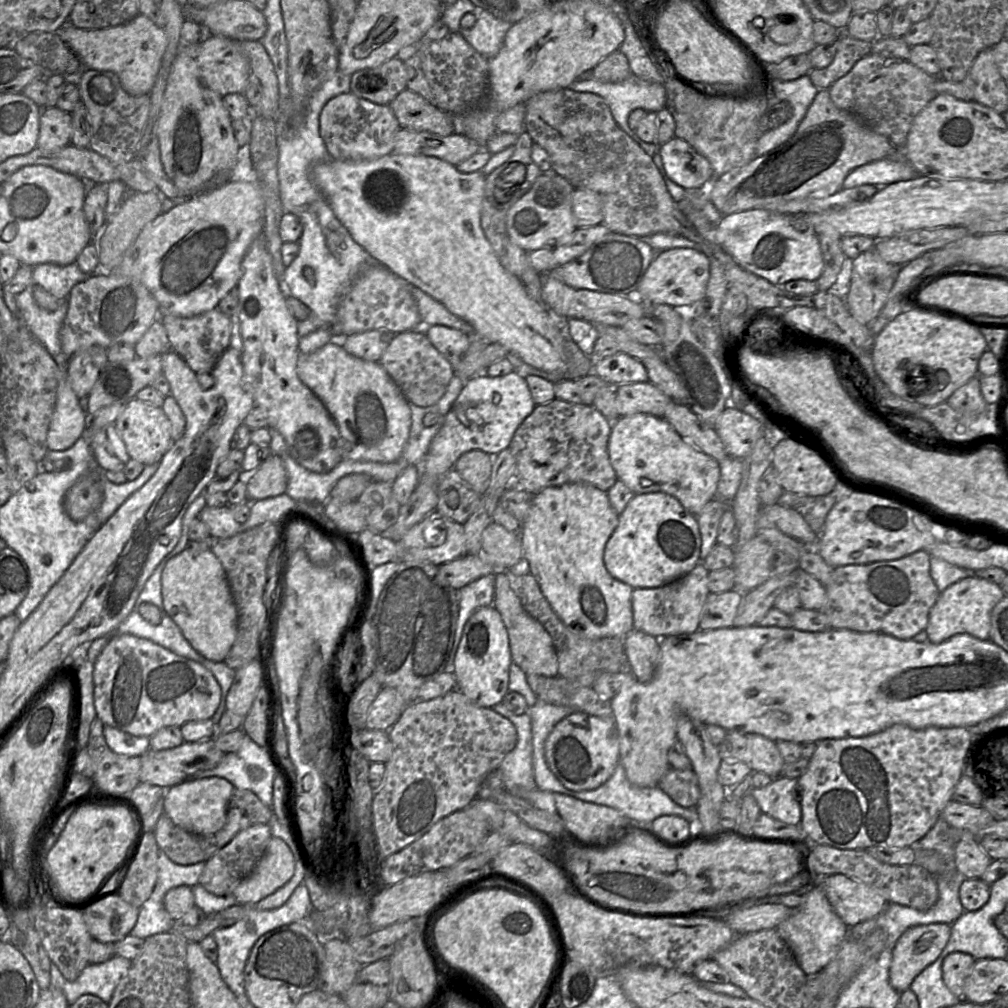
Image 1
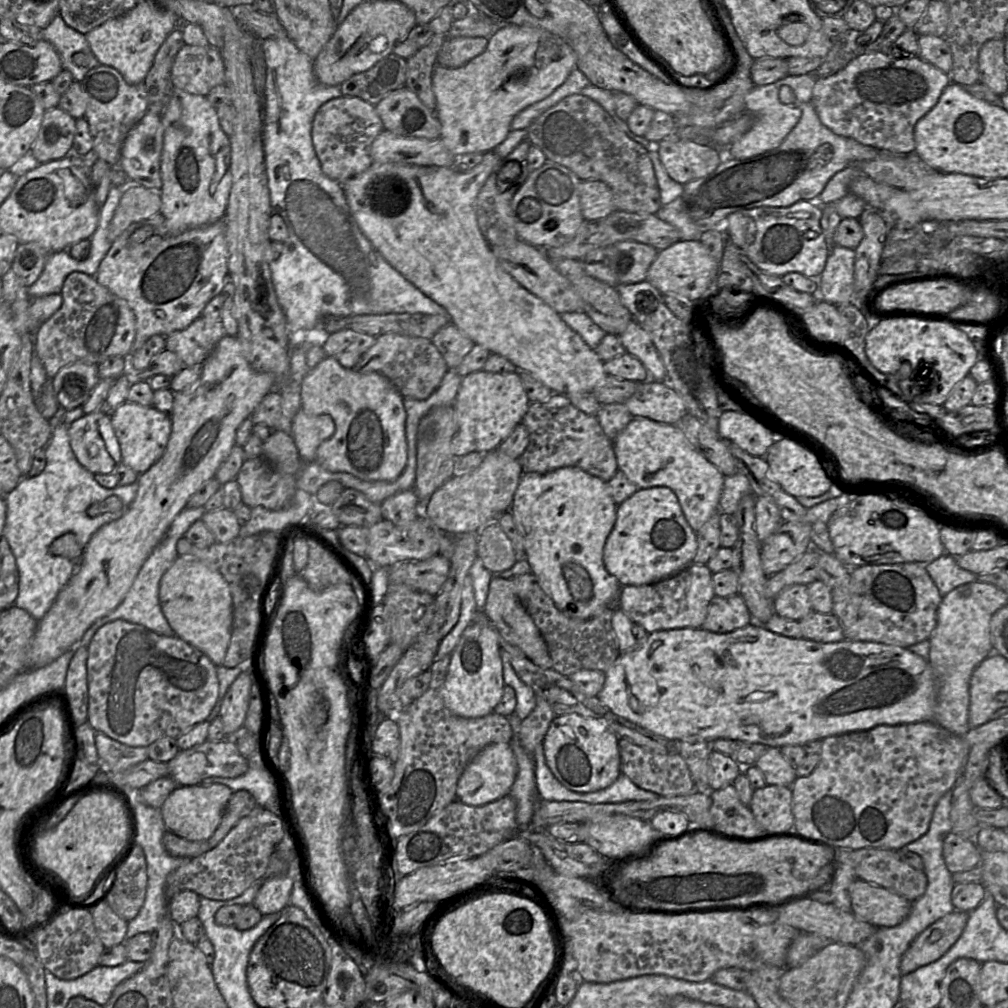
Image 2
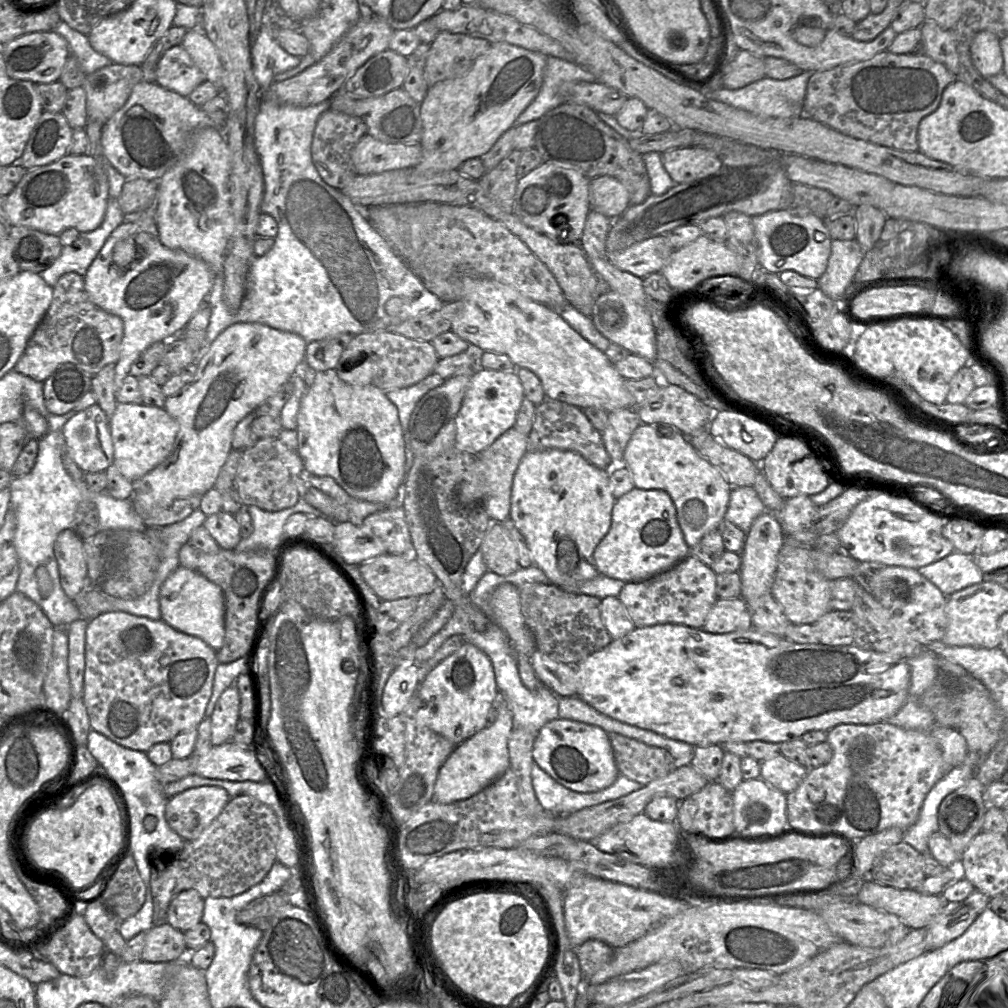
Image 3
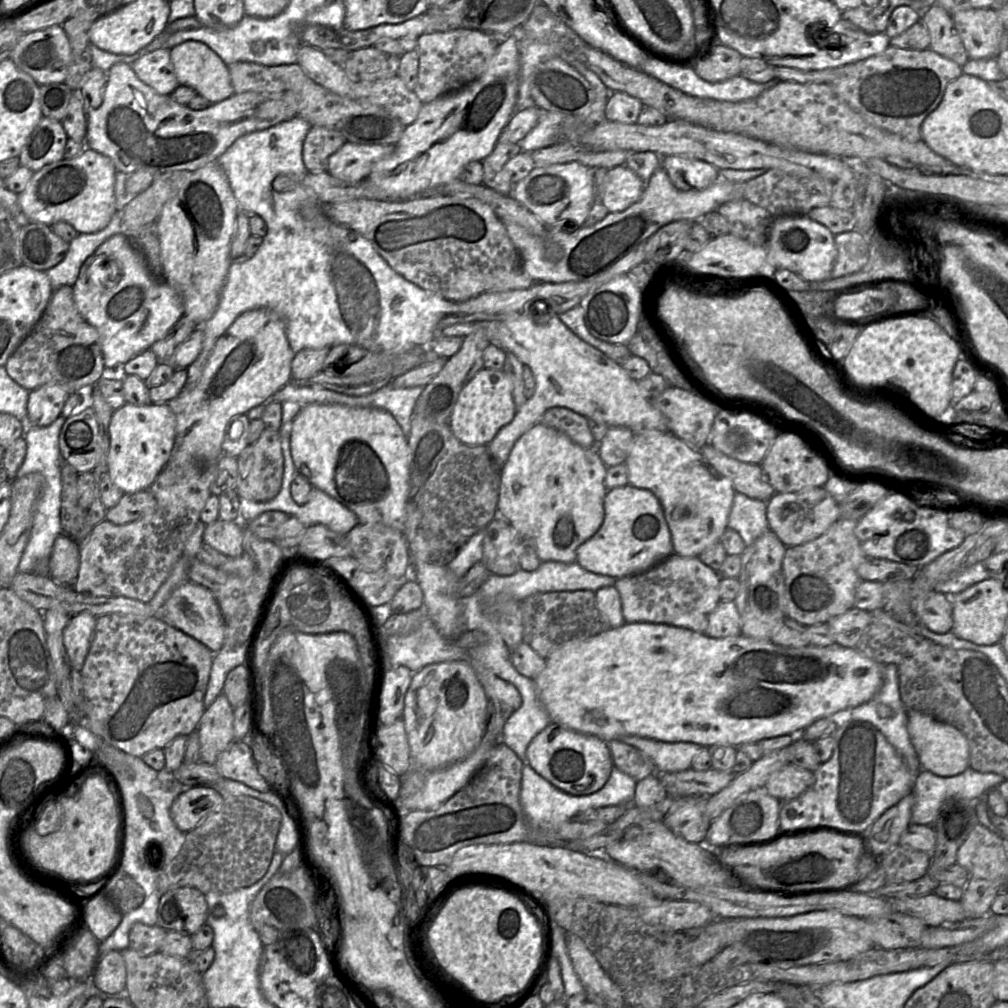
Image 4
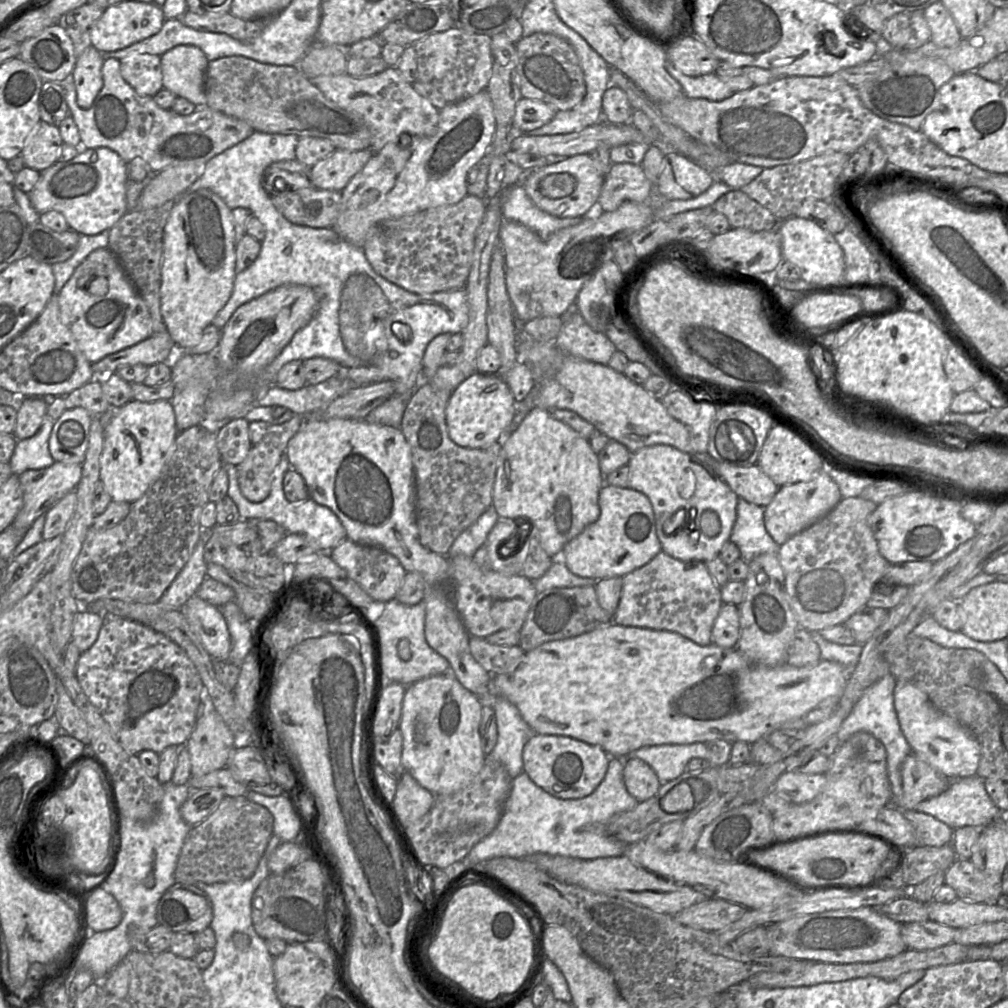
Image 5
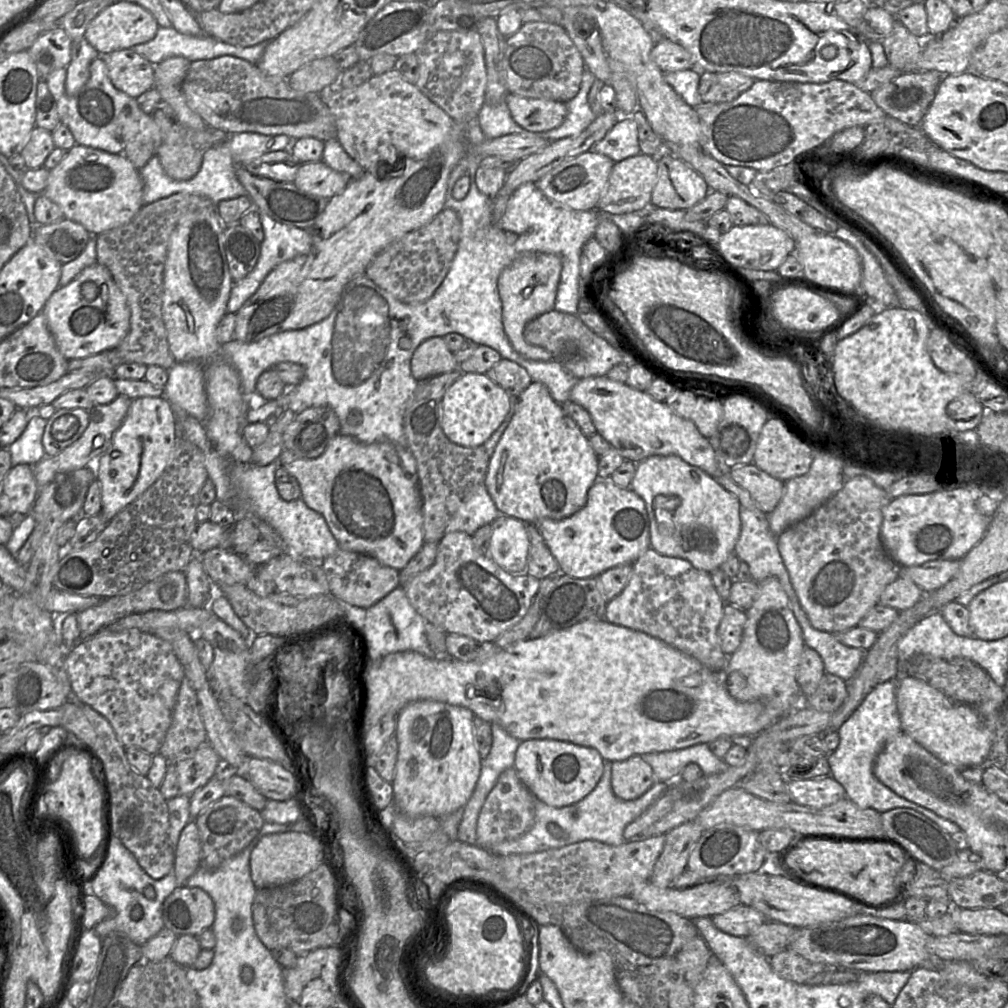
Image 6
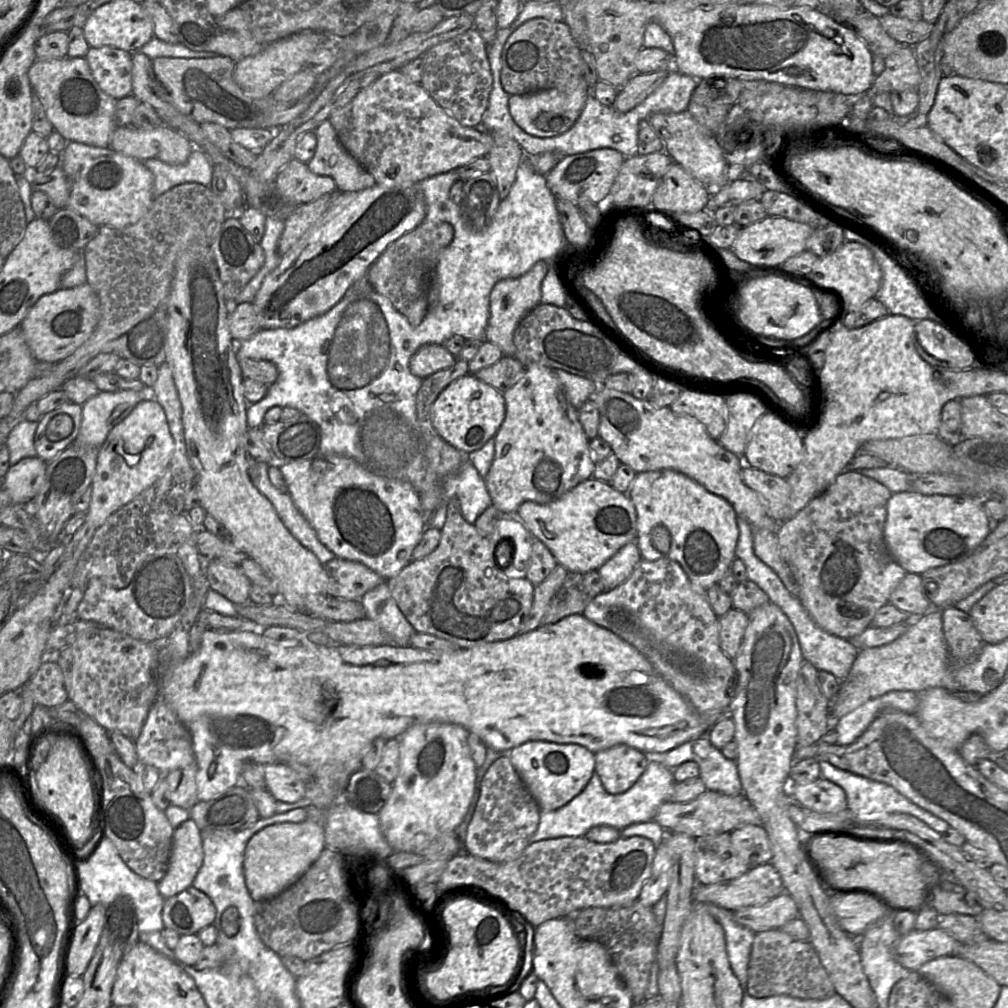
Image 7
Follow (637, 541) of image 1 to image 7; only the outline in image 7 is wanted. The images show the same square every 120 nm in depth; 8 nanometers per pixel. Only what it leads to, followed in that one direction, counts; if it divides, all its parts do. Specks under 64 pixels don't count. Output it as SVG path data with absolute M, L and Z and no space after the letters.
M593 477L555 501L546 504L525 501L515 516L549 549L558 565L573 573L598 570L621 547L636 540L637 535L636 511L628 494Z

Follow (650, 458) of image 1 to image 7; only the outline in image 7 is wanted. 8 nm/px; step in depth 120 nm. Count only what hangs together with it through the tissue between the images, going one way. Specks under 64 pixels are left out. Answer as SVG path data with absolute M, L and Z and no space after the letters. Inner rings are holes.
M666 469L636 473L629 489L637 516L636 544L642 559L656 561L668 557L680 564L690 582L703 592L718 584L731 569L739 537L738 516L723 497L709 492L686 475ZM655 526L665 526L671 535L668 553L659 552L652 543Z

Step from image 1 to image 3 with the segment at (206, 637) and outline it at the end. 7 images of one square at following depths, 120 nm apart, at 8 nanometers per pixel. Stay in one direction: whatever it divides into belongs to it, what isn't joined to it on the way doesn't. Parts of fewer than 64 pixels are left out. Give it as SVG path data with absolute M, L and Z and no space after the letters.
M180 565L161 585L159 605L163 622L179 632L201 639L216 652L221 649L225 636L225 603L218 585Z

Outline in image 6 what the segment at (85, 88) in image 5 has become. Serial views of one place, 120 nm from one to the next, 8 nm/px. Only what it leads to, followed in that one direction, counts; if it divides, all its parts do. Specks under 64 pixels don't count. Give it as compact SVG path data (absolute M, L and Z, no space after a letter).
M72 40L71 61L66 67L66 93L69 96L77 94L87 83L90 77L90 65L100 56L100 53L86 40Z

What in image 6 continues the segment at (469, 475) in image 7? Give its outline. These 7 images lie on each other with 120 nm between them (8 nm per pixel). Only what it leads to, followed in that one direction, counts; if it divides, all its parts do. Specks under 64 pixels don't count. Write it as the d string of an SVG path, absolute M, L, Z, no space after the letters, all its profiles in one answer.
M483 483L464 501L449 520L446 533L461 531L473 535L480 527L491 524L499 511Z

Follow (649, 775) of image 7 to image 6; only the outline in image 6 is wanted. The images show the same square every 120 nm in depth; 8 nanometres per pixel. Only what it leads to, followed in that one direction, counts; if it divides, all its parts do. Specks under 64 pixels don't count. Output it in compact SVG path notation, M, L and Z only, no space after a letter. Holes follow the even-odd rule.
M603 759L603 773L595 788L579 802L565 807L551 807L535 799L535 817L533 825L518 838L505 840L491 848L496 855L529 854L545 850L561 848L584 840L596 840L608 845L618 846L625 843L623 832L625 826L639 817L654 801L681 781L680 775L675 775L668 781L656 781L649 790L634 800L622 800L616 797L611 787L612 761ZM549 824L557 824L566 832L566 838L556 838L548 830Z

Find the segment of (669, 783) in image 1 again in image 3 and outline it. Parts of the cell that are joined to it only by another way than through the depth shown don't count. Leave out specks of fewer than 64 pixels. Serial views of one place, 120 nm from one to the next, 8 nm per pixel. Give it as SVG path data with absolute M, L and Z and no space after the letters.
M610 734L610 743L619 774L641 785L668 775L679 765L666 750L620 734Z

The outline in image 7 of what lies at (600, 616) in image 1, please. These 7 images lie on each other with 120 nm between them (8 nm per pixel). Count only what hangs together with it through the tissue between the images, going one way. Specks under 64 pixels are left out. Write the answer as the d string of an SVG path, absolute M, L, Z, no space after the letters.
M531 364L525 367L523 376L507 391L503 393L505 400L505 418L497 433L495 434L495 453L492 464L484 478L492 505L494 505L503 516L515 516L518 507L525 501L533 501L539 504L546 504L560 498L564 493L574 488L579 483L593 477L595 468L594 456L589 447L589 440L578 419L578 410L569 401L563 385L559 381L555 370L540 364Z

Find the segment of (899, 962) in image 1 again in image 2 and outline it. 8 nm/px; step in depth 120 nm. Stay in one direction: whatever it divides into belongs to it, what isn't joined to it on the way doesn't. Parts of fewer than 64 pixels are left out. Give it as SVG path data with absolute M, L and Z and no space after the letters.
M955 909L922 931L901 958L901 975L941 958L960 937L967 924L968 914Z

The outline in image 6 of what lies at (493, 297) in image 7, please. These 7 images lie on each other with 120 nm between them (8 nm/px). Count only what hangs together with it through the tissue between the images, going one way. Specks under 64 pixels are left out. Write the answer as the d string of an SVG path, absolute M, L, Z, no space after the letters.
M527 252L520 254L507 266L497 280L497 289L502 305L504 332L512 347L525 358L544 362L552 360L549 351L527 343L523 337L523 331L530 320L554 309L561 270L562 260L558 255Z

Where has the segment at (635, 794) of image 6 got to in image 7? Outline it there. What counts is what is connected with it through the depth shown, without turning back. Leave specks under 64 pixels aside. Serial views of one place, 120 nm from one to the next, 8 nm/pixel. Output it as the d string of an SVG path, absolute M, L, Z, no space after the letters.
M618 744L595 753L595 773L609 794L630 789L646 770L645 754L626 744Z

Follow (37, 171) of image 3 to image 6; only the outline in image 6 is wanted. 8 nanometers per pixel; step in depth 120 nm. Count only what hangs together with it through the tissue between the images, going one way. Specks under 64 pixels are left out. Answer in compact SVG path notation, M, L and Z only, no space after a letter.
M74 145L49 172L48 184L42 194L61 208L64 218L81 224L92 236L129 223L143 207L140 171L123 154L111 154L83 145Z

